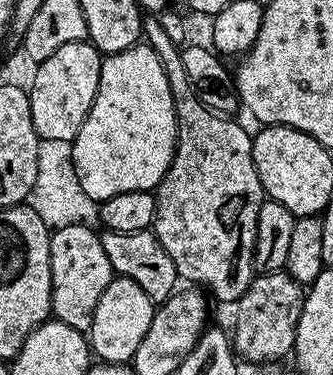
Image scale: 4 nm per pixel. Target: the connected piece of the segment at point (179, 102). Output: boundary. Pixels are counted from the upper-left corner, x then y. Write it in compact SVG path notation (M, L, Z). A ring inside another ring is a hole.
M147 16L142 23L145 44L160 59L164 67L164 75L168 75L168 87L172 91L174 110L178 116L178 142L174 148L174 158L154 193L156 211L152 231L156 239L160 239L160 247L172 255L172 263L176 263L176 271L183 282L195 281L195 286L207 285L209 296L218 301L237 303L244 291L255 279L254 244L256 243L256 215L260 215L260 207L264 200L260 175L256 171L256 163L252 155L251 130L237 125L234 119L208 108L196 95L192 83L188 79L188 71L184 71L184 59L179 42L168 39L167 32L161 27L159 18Z

